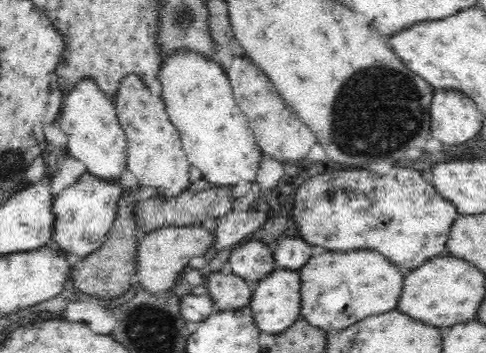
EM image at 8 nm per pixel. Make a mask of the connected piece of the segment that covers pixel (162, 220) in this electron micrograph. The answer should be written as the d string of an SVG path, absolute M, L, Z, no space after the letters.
M200 179L191 183L185 191L180 192L176 197L151 196L147 200L139 201L136 207L137 227L141 234L155 230L156 228L166 226L187 226L201 225L201 222L209 222L229 215L233 209L233 199L230 196L230 190L234 186L224 187Z

